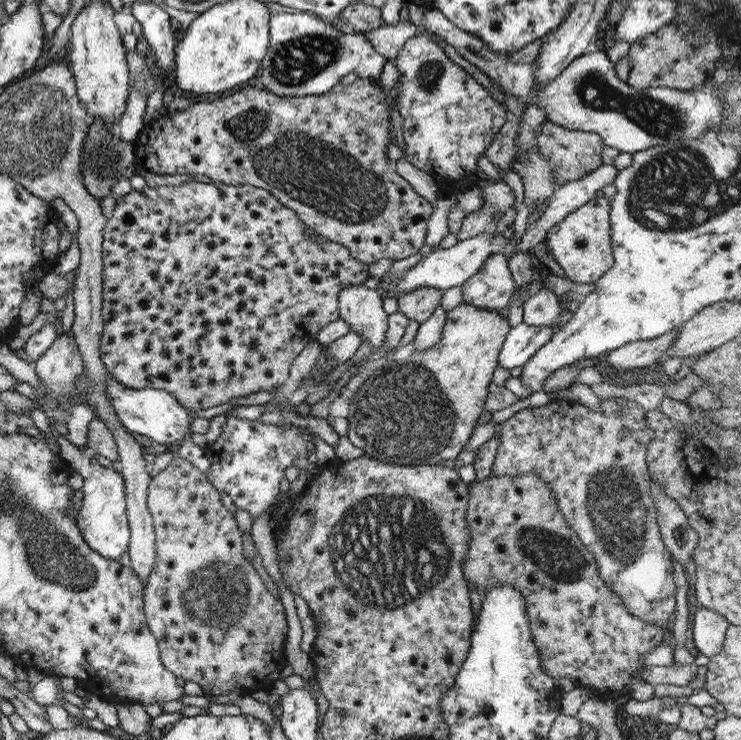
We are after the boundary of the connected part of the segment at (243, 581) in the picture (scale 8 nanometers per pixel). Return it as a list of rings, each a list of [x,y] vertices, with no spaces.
[[[178,456],[168,464],[149,481],[146,494],[146,507],[152,518],[152,527],[154,530],[154,547],[156,557],[153,568],[144,582],[144,616],[149,633],[155,638],[160,661],[163,667],[171,672],[175,677],[183,681],[189,681],[201,687],[202,694],[205,697],[219,696],[219,694],[229,694],[229,692],[251,692],[260,687],[260,683],[273,672],[285,666],[284,644],[286,643],[287,622],[285,618],[285,609],[279,599],[272,596],[261,578],[255,572],[250,561],[243,557],[243,544],[241,543],[241,533],[237,529],[237,523],[231,516],[231,513],[223,507],[219,501],[218,490],[207,480],[204,473],[193,467],[191,463],[180,459]]]

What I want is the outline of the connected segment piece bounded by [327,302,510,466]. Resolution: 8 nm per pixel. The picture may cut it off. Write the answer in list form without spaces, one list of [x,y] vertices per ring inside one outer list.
[[[459,303],[457,306],[446,312],[446,319],[441,331],[440,341],[431,348],[426,348],[419,353],[411,353],[404,363],[385,363],[385,365],[379,367],[375,373],[371,373],[367,377],[367,380],[361,385],[361,388],[352,396],[351,399],[339,397],[331,403],[329,406],[327,415],[346,418],[348,422],[348,431],[346,437],[349,442],[360,448],[365,456],[389,464],[403,465],[403,466],[417,466],[417,465],[433,465],[434,463],[440,463],[442,460],[454,459],[457,454],[463,449],[464,445],[473,428],[476,426],[477,418],[484,411],[484,402],[488,393],[488,384],[491,382],[491,374],[493,370],[497,368],[498,352],[502,347],[506,332],[509,332],[510,326],[507,323],[507,319],[501,317],[500,311],[488,311],[485,309],[478,309],[476,306]]]

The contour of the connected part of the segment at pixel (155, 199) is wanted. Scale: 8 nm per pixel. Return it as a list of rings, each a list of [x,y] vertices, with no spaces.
[[[187,181],[187,183],[179,184],[179,186],[157,186],[156,188],[149,188],[143,184],[136,184],[135,189],[131,190],[128,194],[121,197],[115,197],[116,204],[112,211],[111,217],[106,219],[106,223],[102,228],[102,243],[101,243],[101,320],[102,331],[100,339],[98,340],[99,358],[106,369],[109,378],[114,379],[119,384],[125,385],[127,388],[133,390],[141,390],[142,388],[157,388],[168,392],[171,396],[185,407],[189,411],[205,410],[207,408],[215,407],[217,405],[227,403],[232,398],[238,396],[247,396],[253,394],[259,390],[274,390],[278,385],[281,385],[283,380],[287,378],[289,366],[291,362],[307,342],[311,342],[315,339],[315,334],[320,328],[323,328],[329,322],[337,319],[338,313],[338,294],[343,285],[361,285],[371,283],[368,266],[359,263],[359,261],[353,259],[349,254],[349,251],[340,244],[331,242],[330,240],[316,240],[316,238],[310,238],[307,231],[311,231],[309,228],[303,225],[303,222],[295,214],[295,211],[291,211],[281,205],[273,196],[269,195],[265,190],[251,187],[249,185],[225,185],[222,182],[214,182],[214,184],[207,184],[197,181]]]

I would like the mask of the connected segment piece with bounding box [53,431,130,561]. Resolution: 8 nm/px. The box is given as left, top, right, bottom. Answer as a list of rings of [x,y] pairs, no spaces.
[[[53,432],[53,436],[58,443],[59,457],[71,468],[76,470],[81,476],[83,496],[76,510],[76,525],[83,540],[89,548],[100,554],[108,561],[119,559],[123,552],[128,549],[128,538],[130,530],[126,521],[124,486],[122,476],[117,471],[117,467],[109,469],[99,465],[99,463],[85,451],[80,451],[63,434]]]

